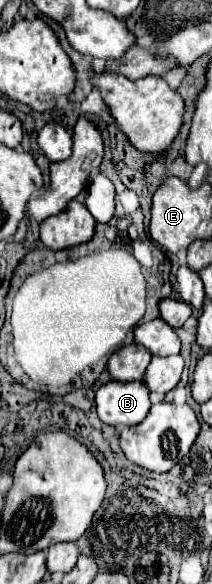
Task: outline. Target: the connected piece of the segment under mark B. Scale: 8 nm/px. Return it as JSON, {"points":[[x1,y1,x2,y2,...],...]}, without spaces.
{"points":[[108,381,96,391,98,417,106,425,138,425,150,411,148,389,144,383]]}

